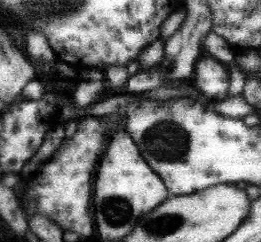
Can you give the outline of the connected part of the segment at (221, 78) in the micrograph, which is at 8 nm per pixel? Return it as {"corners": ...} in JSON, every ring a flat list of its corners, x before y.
{"corners":[[198,58,194,68,197,88,209,100,227,99,229,86,229,67,214,58]]}

